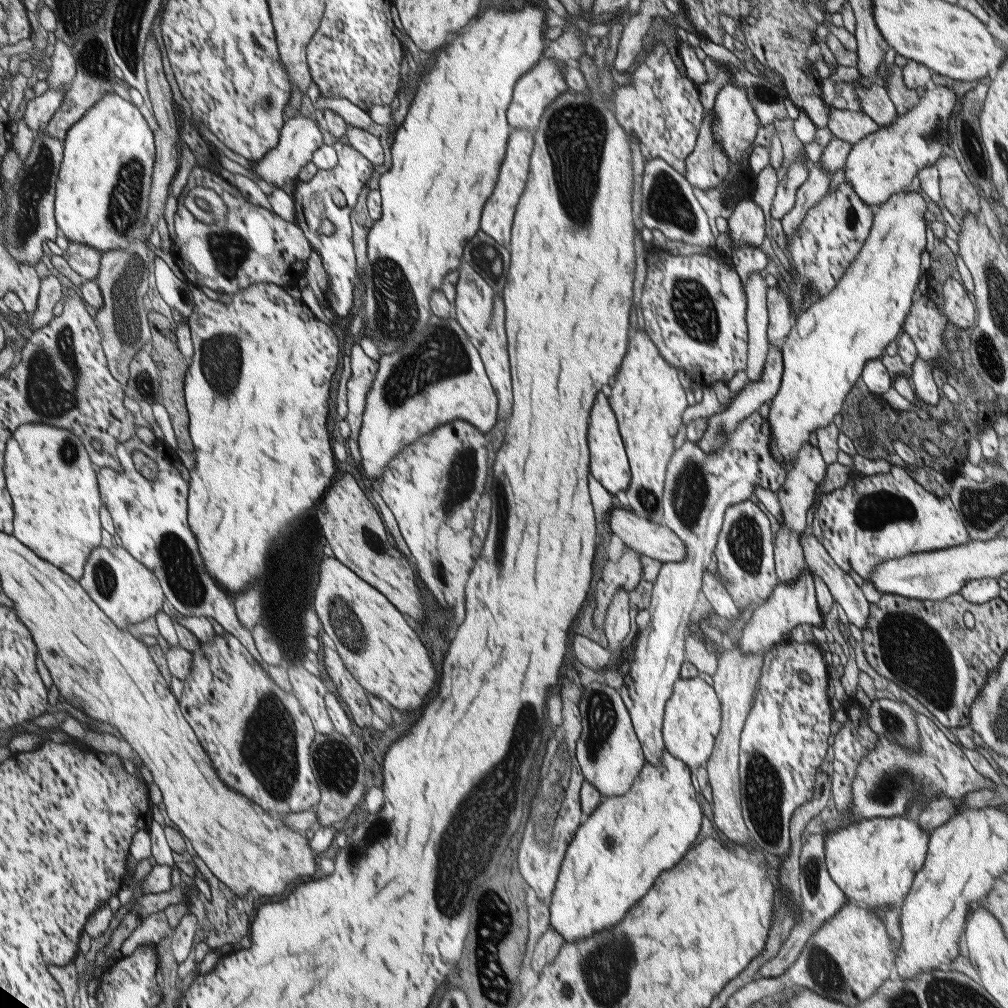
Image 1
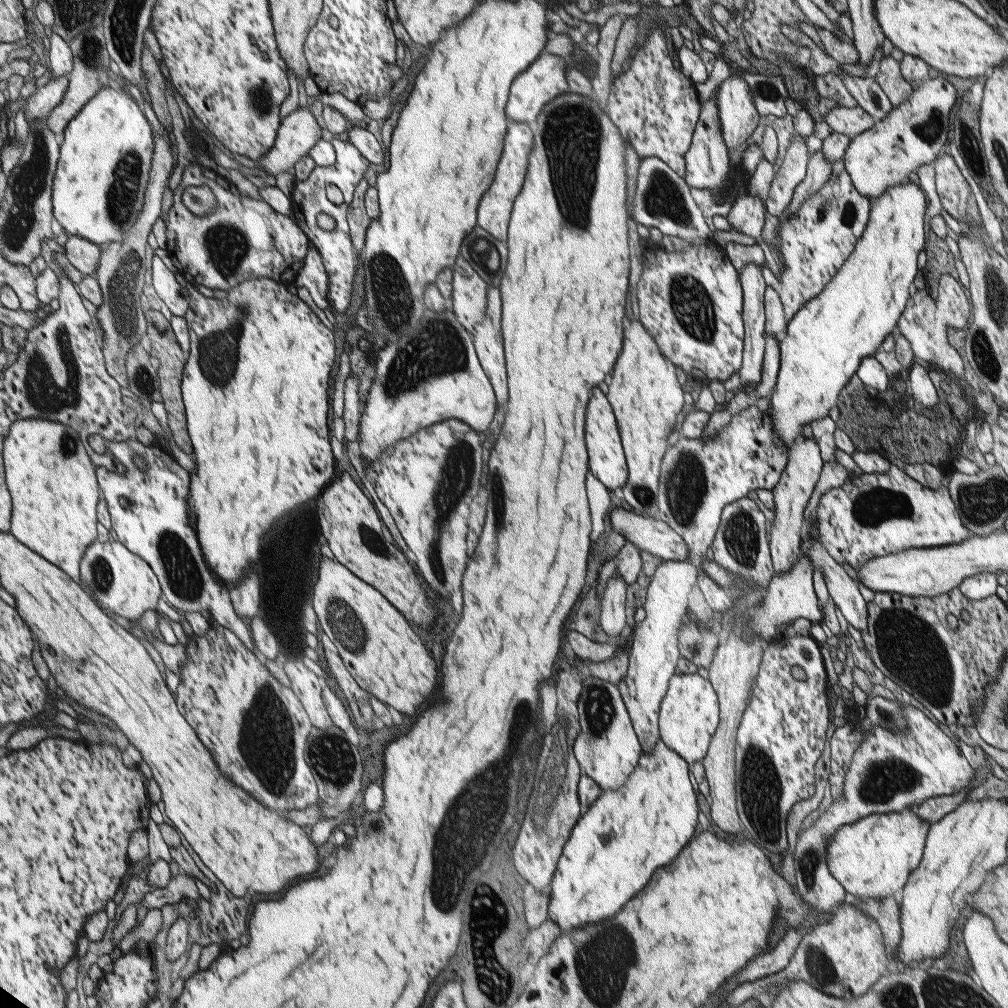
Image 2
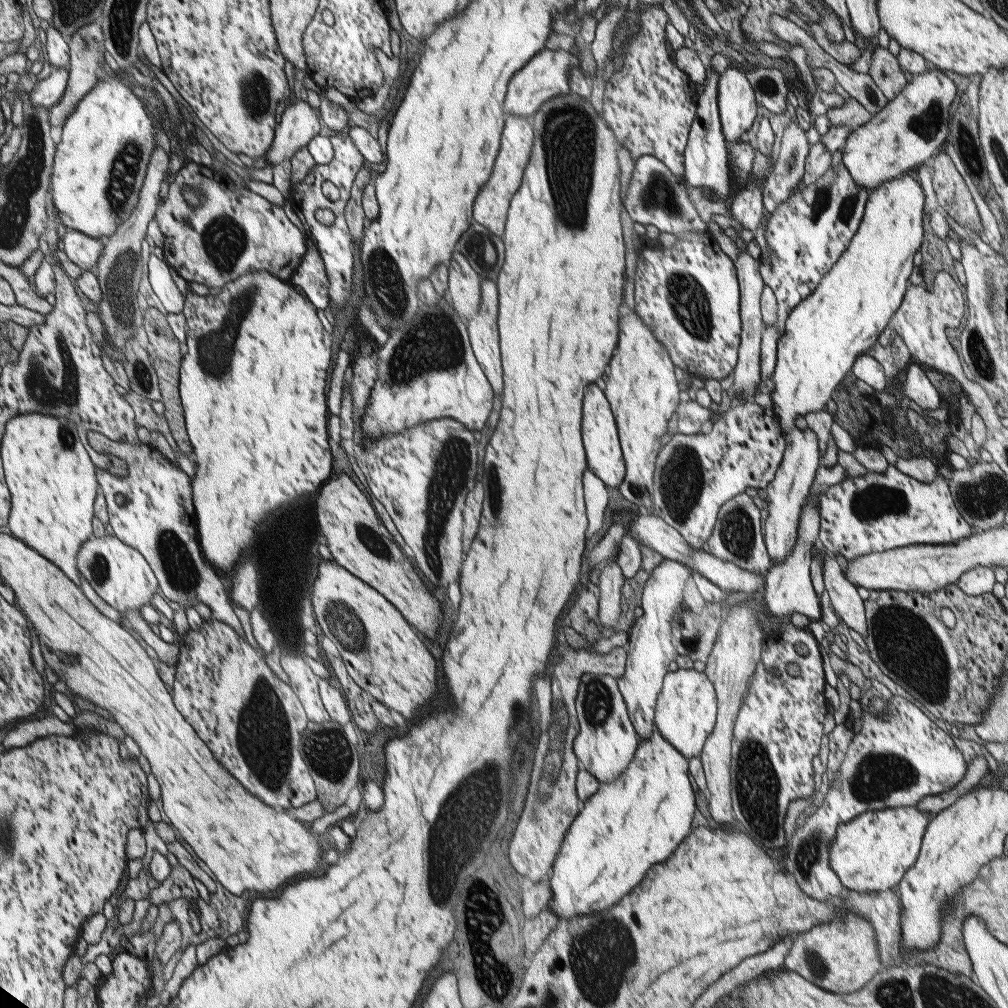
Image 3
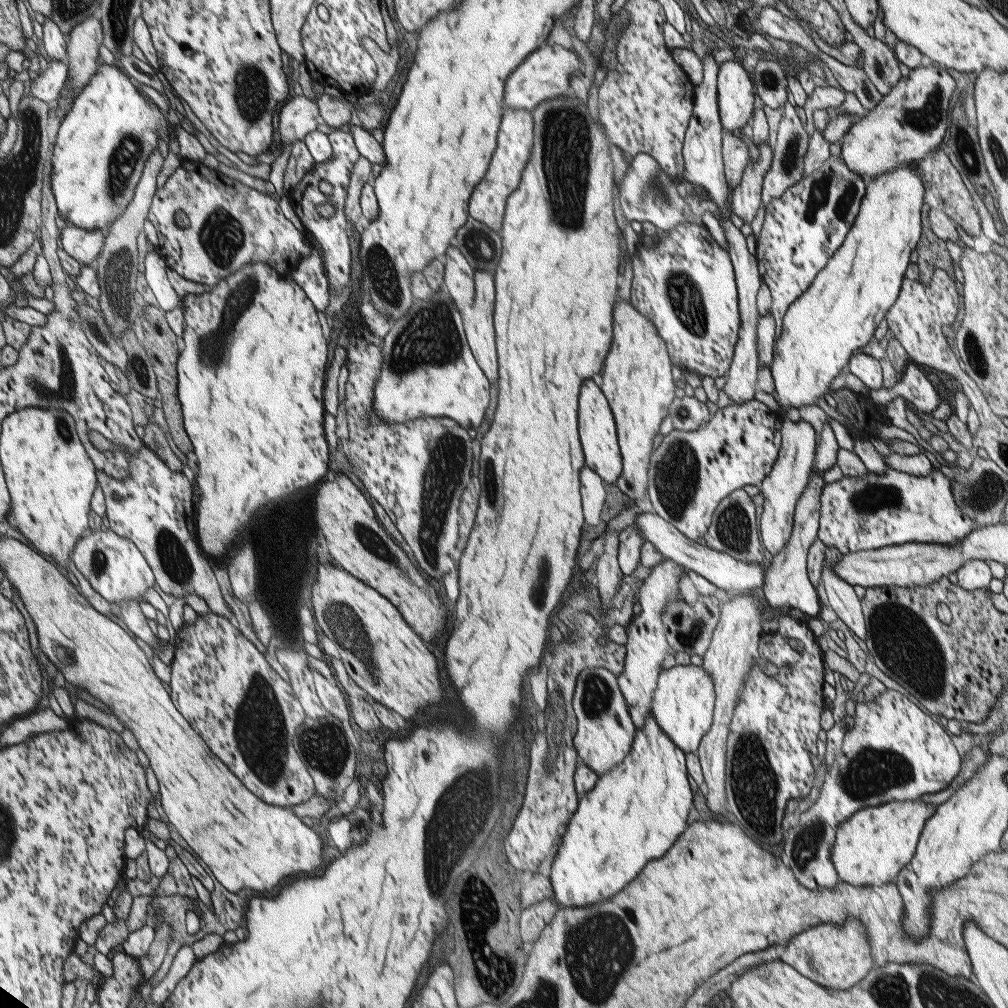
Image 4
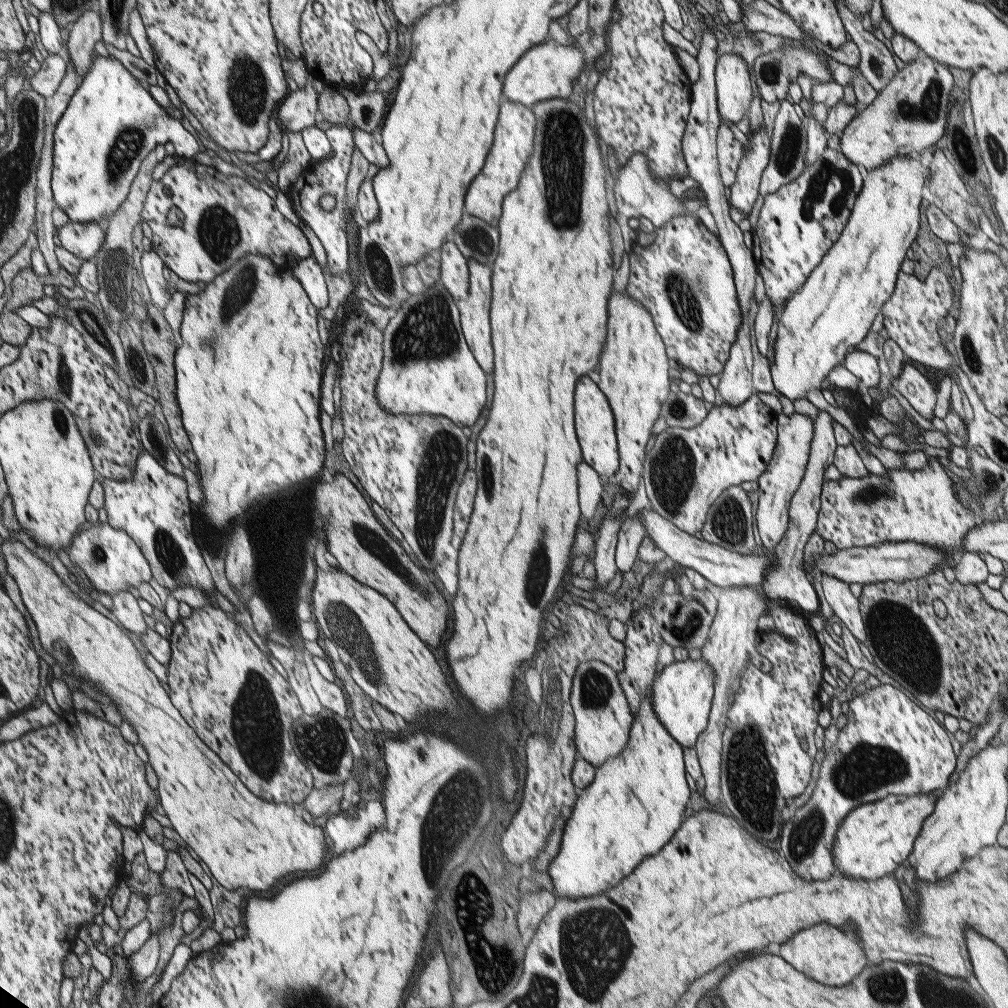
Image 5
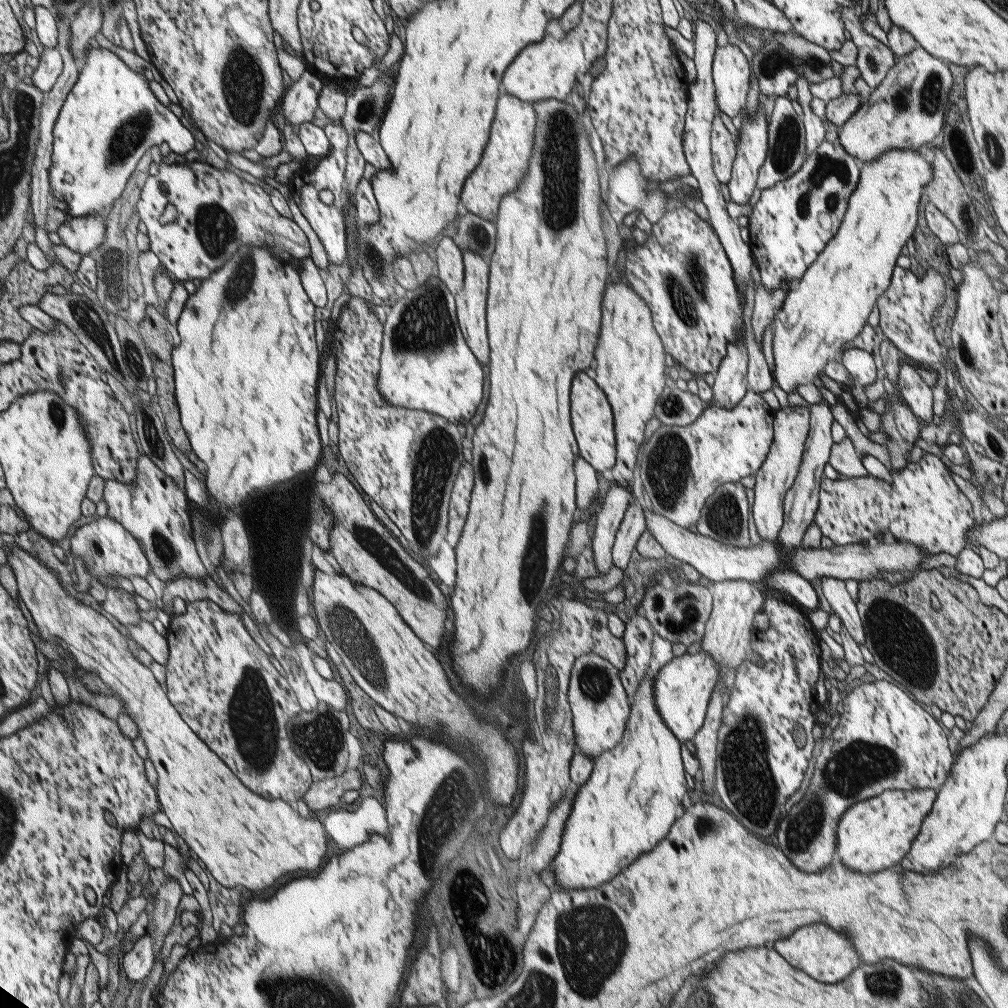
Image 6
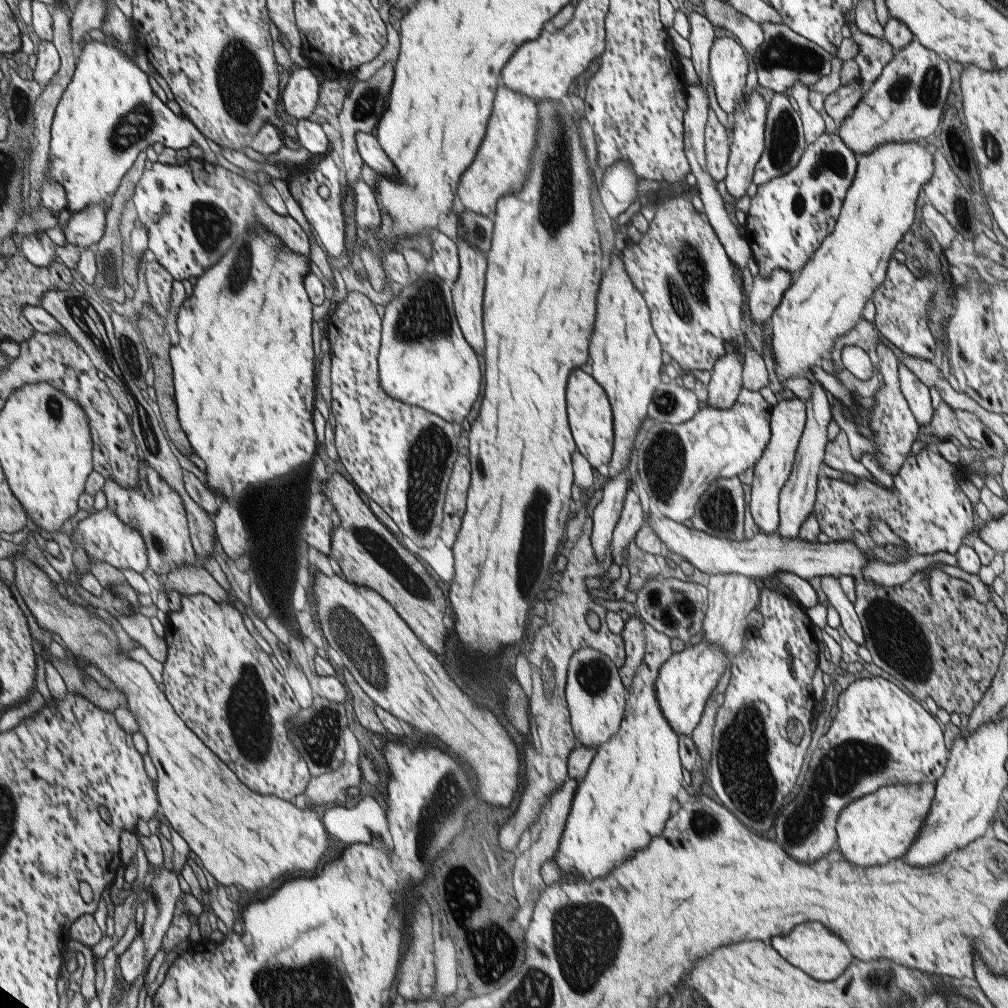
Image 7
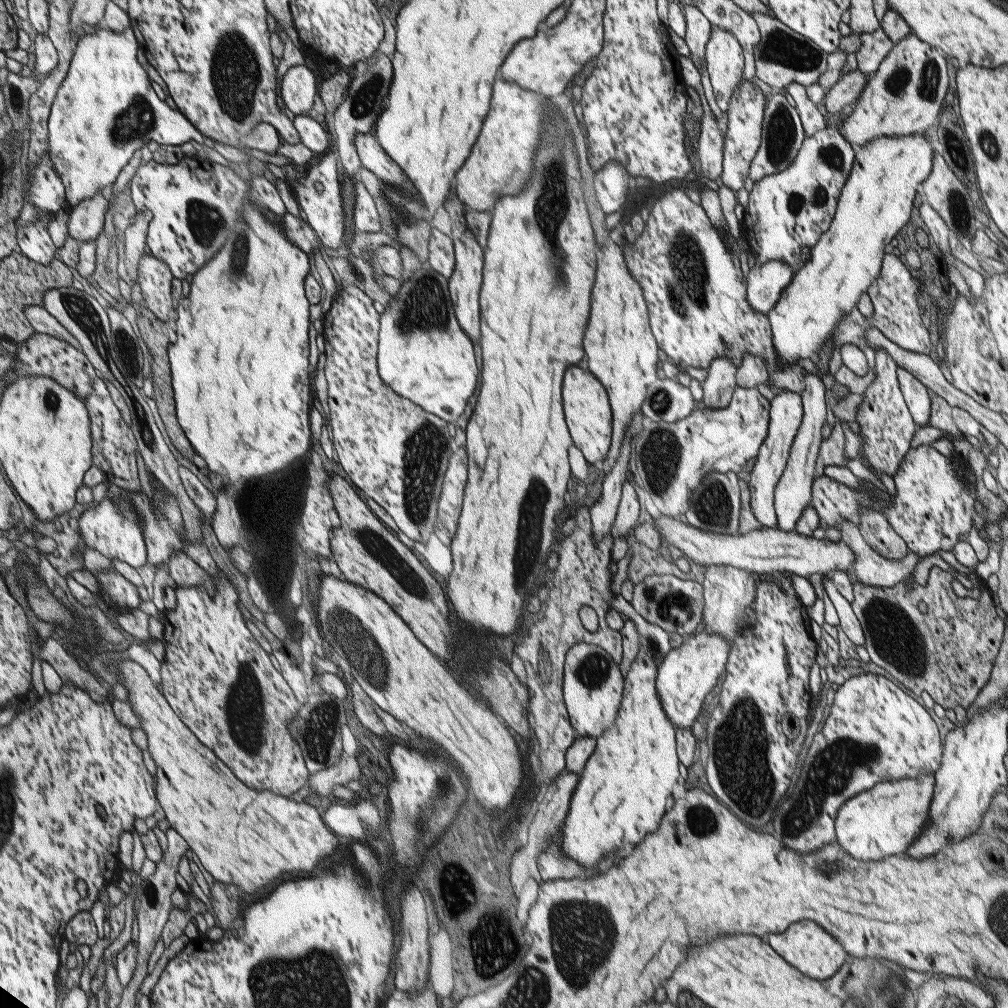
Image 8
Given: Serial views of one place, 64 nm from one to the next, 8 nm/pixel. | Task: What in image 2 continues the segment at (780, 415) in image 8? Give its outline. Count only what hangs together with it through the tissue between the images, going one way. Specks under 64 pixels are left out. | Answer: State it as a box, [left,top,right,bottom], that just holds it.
[768,436,823,574]

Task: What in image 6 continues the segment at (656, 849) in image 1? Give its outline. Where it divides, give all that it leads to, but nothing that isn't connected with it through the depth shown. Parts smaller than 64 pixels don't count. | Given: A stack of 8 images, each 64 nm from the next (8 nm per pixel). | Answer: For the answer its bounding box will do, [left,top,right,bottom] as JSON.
[549,631,686,889]

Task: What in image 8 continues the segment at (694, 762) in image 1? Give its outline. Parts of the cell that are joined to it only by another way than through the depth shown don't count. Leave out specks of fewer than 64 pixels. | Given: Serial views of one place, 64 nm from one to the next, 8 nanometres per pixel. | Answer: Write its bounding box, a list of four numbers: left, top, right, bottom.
[657,633,730,728]

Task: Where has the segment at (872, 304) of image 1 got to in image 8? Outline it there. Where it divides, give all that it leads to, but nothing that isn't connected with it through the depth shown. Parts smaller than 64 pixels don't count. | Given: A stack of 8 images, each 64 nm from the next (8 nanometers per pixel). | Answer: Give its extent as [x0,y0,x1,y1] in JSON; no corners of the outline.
[767,133,933,367]

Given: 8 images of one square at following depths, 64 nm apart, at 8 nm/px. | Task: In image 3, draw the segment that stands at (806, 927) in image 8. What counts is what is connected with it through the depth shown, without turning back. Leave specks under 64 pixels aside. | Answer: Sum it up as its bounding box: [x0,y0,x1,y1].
[783,911,883,994]

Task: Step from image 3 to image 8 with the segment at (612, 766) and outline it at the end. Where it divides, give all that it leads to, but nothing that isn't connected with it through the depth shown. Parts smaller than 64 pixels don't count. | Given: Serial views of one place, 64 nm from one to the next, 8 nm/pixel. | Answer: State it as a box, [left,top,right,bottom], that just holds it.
[562,640,624,737]

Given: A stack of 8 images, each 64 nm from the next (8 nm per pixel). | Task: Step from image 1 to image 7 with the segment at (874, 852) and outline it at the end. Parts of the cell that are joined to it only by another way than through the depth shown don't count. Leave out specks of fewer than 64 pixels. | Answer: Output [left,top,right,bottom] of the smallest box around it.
[837,782,936,866]

